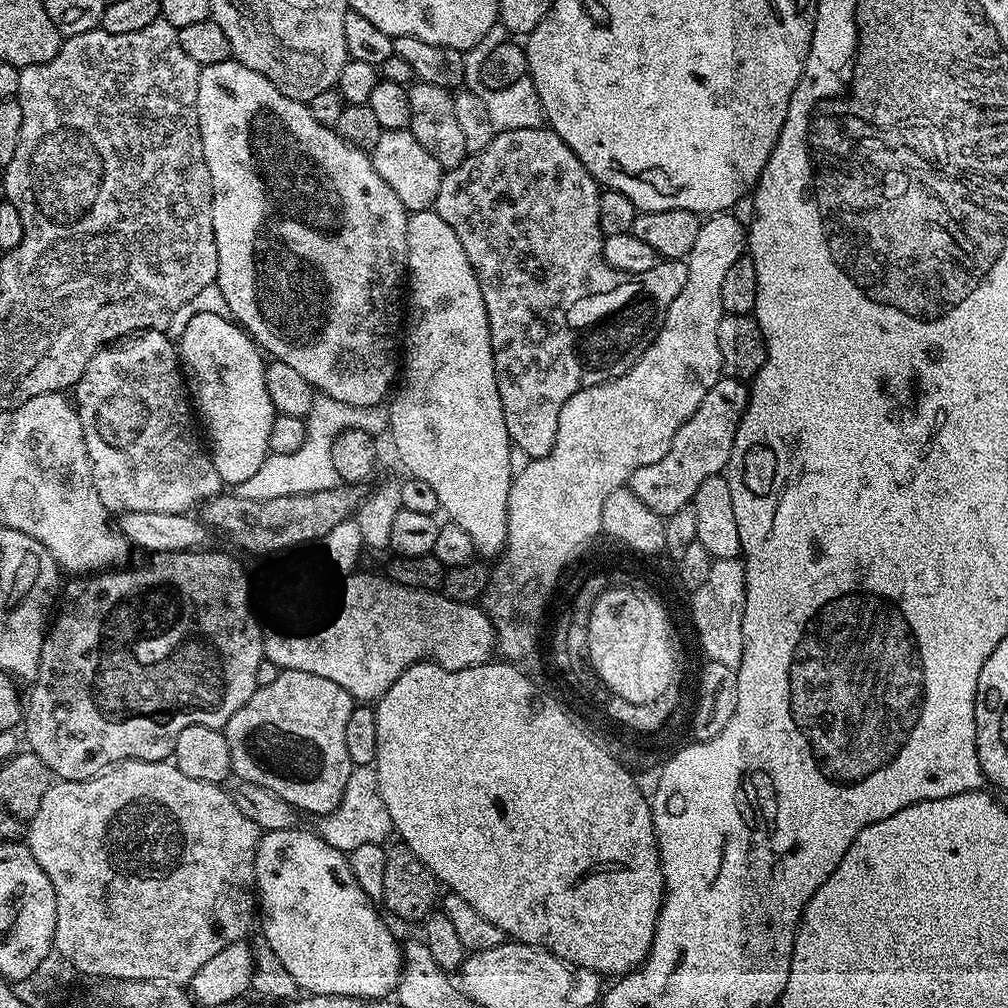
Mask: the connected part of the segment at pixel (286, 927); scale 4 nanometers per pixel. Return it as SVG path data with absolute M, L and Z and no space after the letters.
M293 826L286 830L264 832L260 844L256 847L256 890L258 893L258 916L264 919L262 939L268 943L270 950L278 954L278 962L286 966L286 971L292 975L297 989L313 996L357 996L359 1000L382 1000L395 993L400 981L400 961L402 959L402 944L396 936L380 921L376 913L377 905L368 899L361 886L355 880L354 871L348 865L348 856L340 852L330 842L326 842L315 831L307 832L301 826Z

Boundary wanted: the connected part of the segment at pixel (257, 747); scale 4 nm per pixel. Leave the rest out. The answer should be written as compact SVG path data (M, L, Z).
M283 669L270 686L257 688L255 694L224 723L222 731L226 746L230 746L232 776L237 781L266 786L266 790L278 794L278 798L286 798L293 808L301 813L309 812L313 818L329 816L338 802L342 802L346 782L350 782L354 767L350 753L346 751L346 722L353 707L352 696L342 690L338 682L318 678L318 674L306 674L306 670Z

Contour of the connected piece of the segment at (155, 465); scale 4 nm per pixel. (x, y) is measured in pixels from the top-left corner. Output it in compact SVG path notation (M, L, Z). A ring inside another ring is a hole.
M164 330L137 332L115 346L105 346L100 351L95 352L90 358L86 370L80 375L80 380L74 385L75 392L74 403L76 405L76 413L82 422L82 434L86 442L88 457L92 463L94 486L98 490L98 498L102 498L105 508L116 514L121 512L137 512L138 510L151 510L154 514L191 513L193 509L203 504L204 501L213 500L215 496L221 495L222 485L218 478L218 470L214 470L211 455L206 451L202 440L202 445L200 445L200 440L196 437L195 430L192 429L194 416L190 411L189 397L186 395L186 381L182 375L177 345L167 336Z

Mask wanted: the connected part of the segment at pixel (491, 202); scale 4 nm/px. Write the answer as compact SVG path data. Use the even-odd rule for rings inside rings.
M545 126L530 130L506 130L497 132L496 137L486 146L486 150L465 156L458 166L447 169L440 177L438 198L434 211L450 225L450 230L458 234L458 242L462 242L462 250L466 250L466 258L470 258L470 266L474 266L474 274L478 278L478 286L482 290L482 302L486 302L486 318L490 322L490 342L494 354L494 370L498 382L498 398L502 398L502 414L506 418L506 430L513 445L526 450L531 459L537 460L552 449L558 434L558 414L562 406L574 393L595 384L604 384L608 380L618 378L630 370L638 362L641 352L645 352L654 342L656 332L662 326L666 310L678 294L682 294L682 286L686 286L687 263L684 260L661 259L654 270L642 270L642 274L630 274L617 268L611 268L604 260L604 233L600 231L598 222L598 198L601 185L582 166L578 154L562 142L559 134Z

